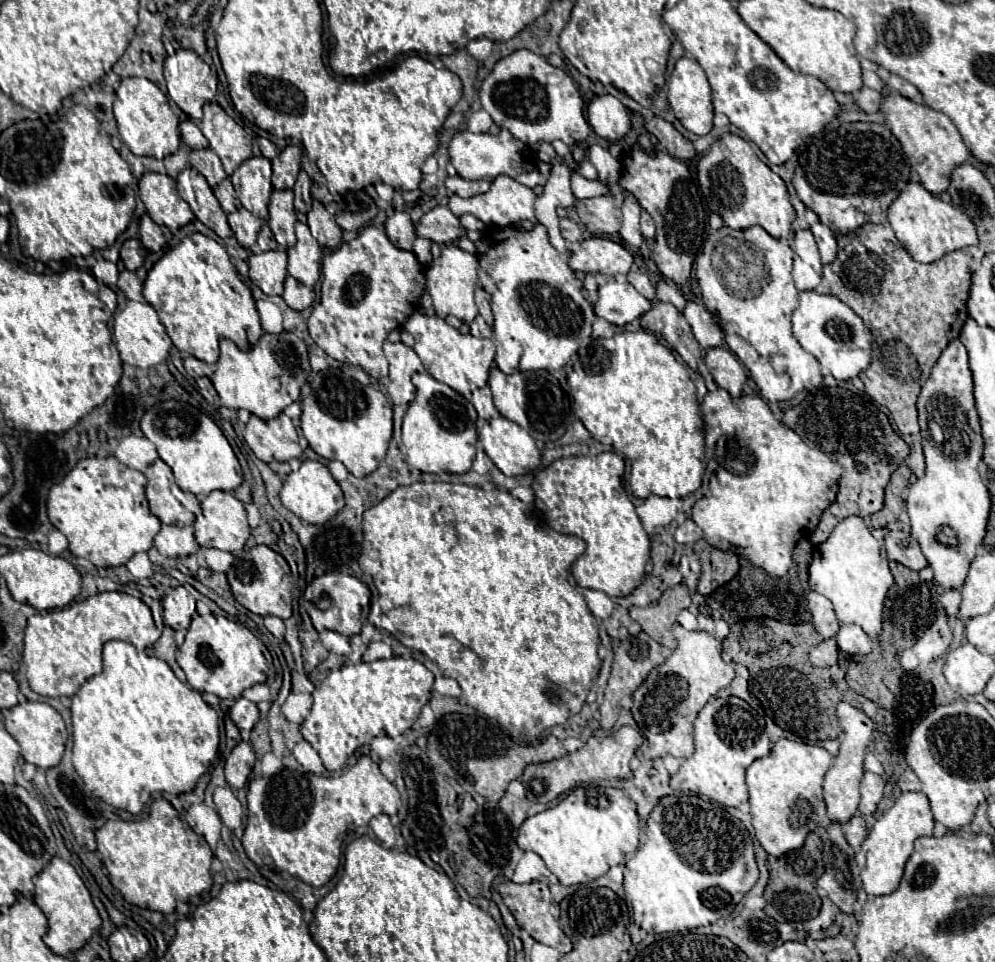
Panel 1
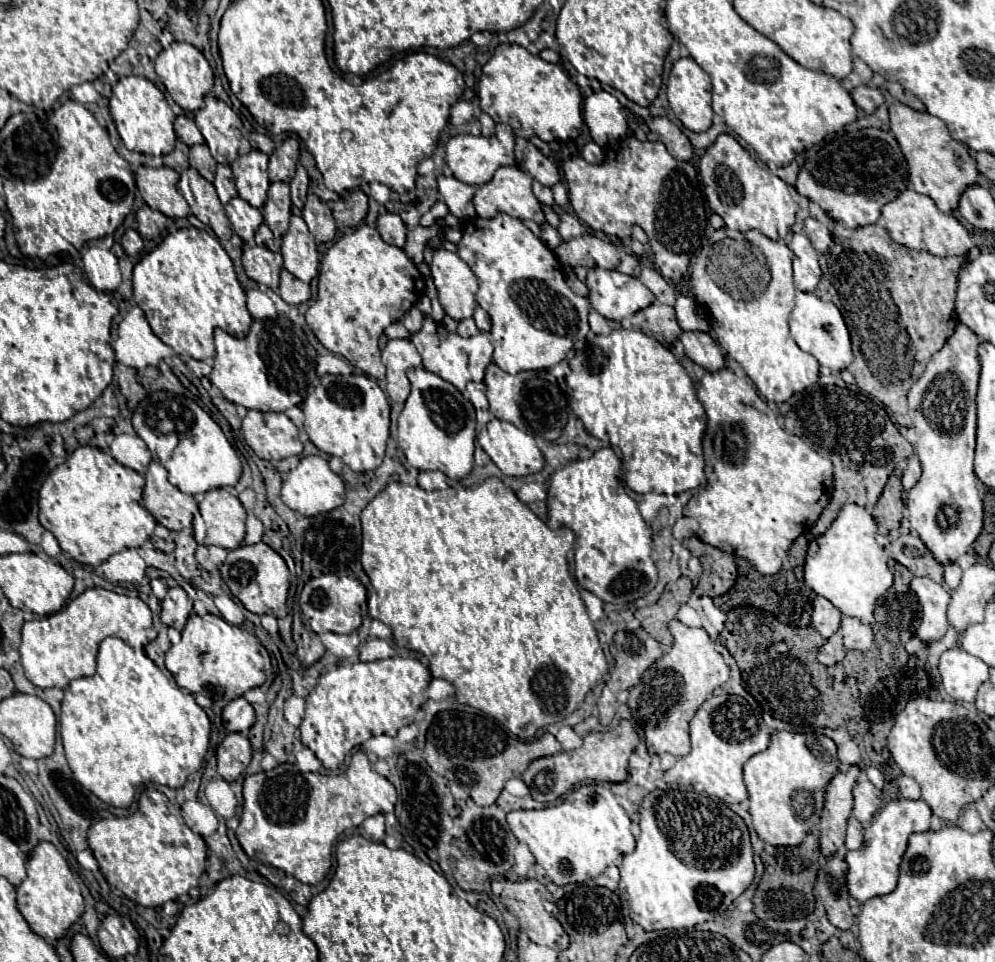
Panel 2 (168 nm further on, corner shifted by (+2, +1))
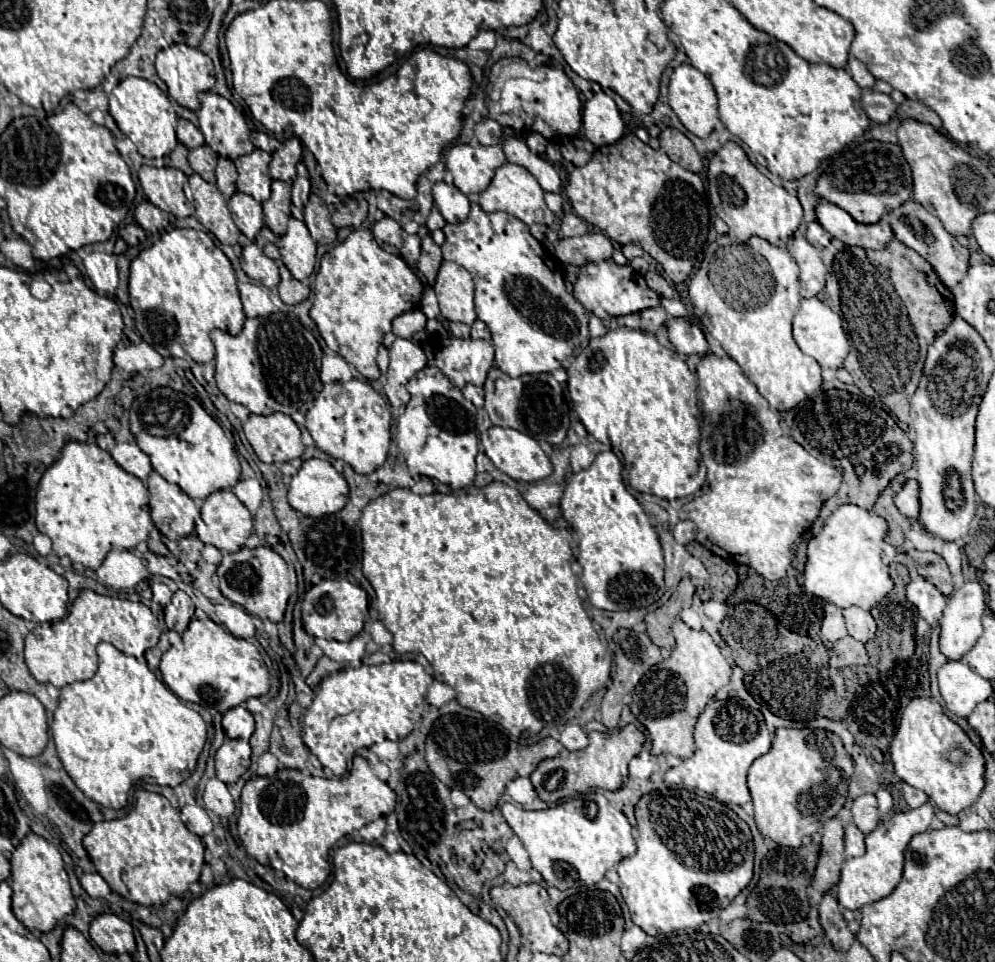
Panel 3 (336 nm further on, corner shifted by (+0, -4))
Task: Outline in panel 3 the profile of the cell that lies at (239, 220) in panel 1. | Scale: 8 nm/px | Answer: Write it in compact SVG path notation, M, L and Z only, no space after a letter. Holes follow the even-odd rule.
M236 192L230 200L228 200L228 208L234 216L234 222L238 226L238 230L254 240L256 234L260 232L260 228L264 226L264 220L262 220L262 206L260 202L256 202L252 196L244 194L244 192Z

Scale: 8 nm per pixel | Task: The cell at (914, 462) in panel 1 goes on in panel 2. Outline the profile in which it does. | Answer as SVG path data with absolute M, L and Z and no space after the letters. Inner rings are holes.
M912 455L912 457L908 459L908 467L906 467L904 475L902 475L902 485L904 485L904 489L908 491L910 487L914 487L914 485L918 483L920 475L922 475L920 461L918 461L918 457L916 457L916 455Z

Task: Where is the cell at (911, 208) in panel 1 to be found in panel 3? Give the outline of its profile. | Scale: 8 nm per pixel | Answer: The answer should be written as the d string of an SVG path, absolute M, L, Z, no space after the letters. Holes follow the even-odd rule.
M914 200L904 202L900 208L896 208L896 210L890 212L888 222L890 222L892 230L894 230L894 236L902 244L906 244L908 248L912 248L914 252L918 252L924 260L928 260L932 264L932 268L936 270L938 278L942 280L942 284L948 290L952 290L964 278L964 274L968 270L968 260L970 260L968 248L962 246L954 236L950 236L944 230L942 222L934 214L930 214L928 210L924 210L918 202L914 202Z

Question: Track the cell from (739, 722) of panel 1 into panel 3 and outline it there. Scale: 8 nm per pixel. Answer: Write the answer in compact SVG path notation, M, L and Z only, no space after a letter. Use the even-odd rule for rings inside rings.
M742 698L712 700L696 722L696 752L680 764L682 784L686 788L698 788L724 804L742 806L750 802L746 774L750 764L770 750L770 738L772 736L758 706L746 704Z

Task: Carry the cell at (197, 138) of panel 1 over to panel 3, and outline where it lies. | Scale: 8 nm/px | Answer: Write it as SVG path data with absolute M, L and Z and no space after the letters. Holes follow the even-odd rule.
M180 118L178 126L176 126L176 136L180 140L180 144L184 144L186 148L198 148L204 144L204 134L200 132L198 126L194 126L192 122Z

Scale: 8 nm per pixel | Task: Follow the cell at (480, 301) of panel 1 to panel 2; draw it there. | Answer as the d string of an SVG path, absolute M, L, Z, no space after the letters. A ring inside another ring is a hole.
M478 305L476 307L476 313L474 313L474 321L476 321L476 325L478 325L478 329L482 331L482 333L486 333L486 331L490 331L490 315Z

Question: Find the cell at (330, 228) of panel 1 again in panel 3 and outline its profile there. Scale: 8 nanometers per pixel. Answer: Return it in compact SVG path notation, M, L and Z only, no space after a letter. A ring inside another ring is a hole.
M310 194L308 204L304 206L304 222L318 244L334 244L336 228L330 222L330 212L326 202L318 194Z

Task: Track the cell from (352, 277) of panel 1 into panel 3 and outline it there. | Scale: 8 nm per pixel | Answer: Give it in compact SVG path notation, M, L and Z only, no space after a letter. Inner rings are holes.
M358 228L352 230L342 244L322 256L314 286L310 318L316 322L328 348L340 354L364 378L378 380L378 346L382 344L384 334L392 330L392 320L396 316L420 306L420 278L402 256L382 250L368 228Z

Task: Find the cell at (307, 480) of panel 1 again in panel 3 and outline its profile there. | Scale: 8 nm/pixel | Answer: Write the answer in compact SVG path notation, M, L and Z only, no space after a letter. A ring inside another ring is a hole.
M306 460L302 464L302 468L298 470L296 476L292 476L290 482L290 490L288 490L288 502L294 510L302 512L304 516L326 516L326 514L334 514L338 510L344 508L344 504L348 502L348 482L344 480L344 476L340 472L336 472L336 468L328 462L328 460Z

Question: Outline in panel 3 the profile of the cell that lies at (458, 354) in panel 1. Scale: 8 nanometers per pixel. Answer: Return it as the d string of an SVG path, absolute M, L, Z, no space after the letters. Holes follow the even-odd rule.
M448 338L448 344L440 346L438 352L434 352L430 356L430 364L432 366L438 366L446 376L448 380L458 386L458 388L464 388L466 384L474 384L474 386L482 386L484 380L486 380L486 374L488 370L494 366L494 348L490 342L486 340L460 340L460 338Z

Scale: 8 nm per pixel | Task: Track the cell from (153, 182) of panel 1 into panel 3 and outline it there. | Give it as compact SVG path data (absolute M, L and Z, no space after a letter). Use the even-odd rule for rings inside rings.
M142 166L138 172L140 186L146 198L164 212L174 216L192 216L188 200L182 192L188 176L178 168L150 168Z

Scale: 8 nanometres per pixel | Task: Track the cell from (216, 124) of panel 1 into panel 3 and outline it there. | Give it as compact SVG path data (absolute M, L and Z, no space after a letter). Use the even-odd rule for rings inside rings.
M208 90L200 94L200 130L206 138L206 144L218 154L230 160L250 154L254 144L250 142L250 130L244 116L234 108L230 100Z

